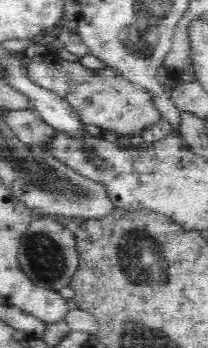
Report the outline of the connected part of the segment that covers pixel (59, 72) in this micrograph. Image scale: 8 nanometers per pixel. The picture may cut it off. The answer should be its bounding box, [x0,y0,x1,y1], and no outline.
[24,55,161,137]

